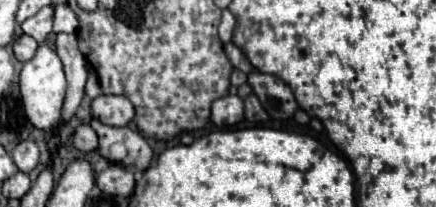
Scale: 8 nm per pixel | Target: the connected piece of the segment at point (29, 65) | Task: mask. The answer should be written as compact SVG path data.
M41 44L35 56L23 64L23 70L19 76L19 88L21 88L21 100L23 100L29 122L39 130L45 130L45 132L51 130L61 118L61 106L65 98L65 88L67 88L63 64L53 48L49 48L47 44Z

